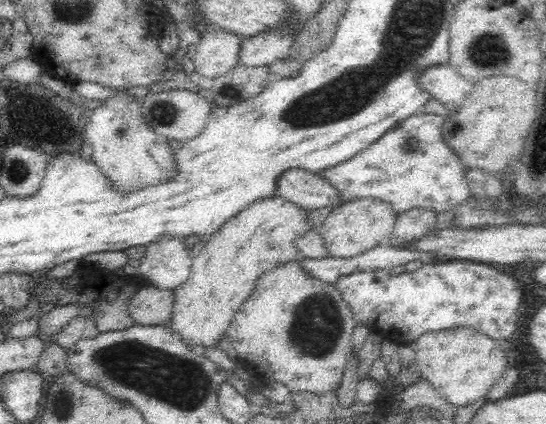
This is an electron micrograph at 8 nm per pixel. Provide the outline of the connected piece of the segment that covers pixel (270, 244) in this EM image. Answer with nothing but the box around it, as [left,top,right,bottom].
[127,195,314,351]

